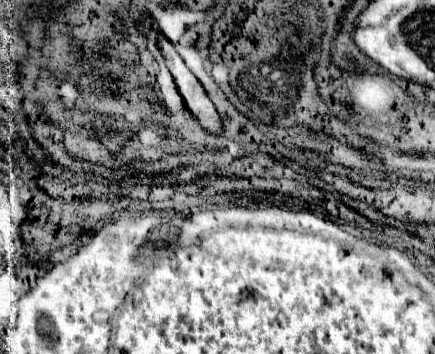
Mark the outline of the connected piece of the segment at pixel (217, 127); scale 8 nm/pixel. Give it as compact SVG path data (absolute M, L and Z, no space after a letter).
M155 31L155 45L157 45L159 55L163 59L163 65L173 75L189 111L197 117L197 121L203 125L203 129L207 133L221 135L223 133L223 121L221 121L215 105L207 97L205 89L201 87L199 79L195 77L195 73L185 65L183 57L175 51L173 43L163 33Z

